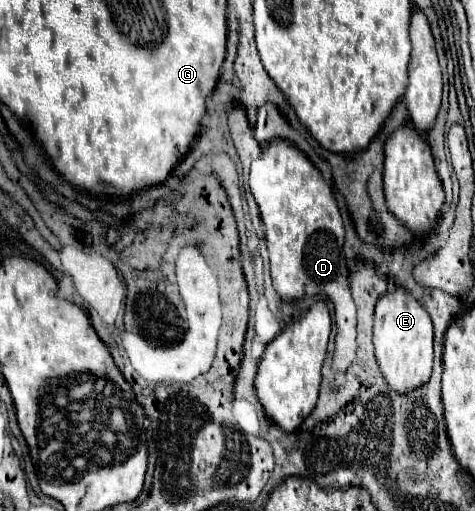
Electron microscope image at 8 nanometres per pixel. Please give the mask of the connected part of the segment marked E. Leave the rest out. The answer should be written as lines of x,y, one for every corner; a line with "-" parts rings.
399,286
387,292
375,306
373,348
383,380
397,394
409,394
429,382
433,366
433,322
427,310

